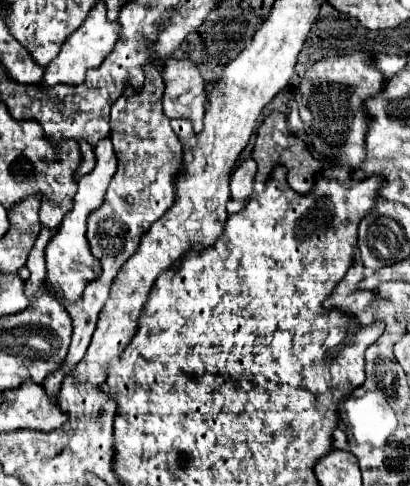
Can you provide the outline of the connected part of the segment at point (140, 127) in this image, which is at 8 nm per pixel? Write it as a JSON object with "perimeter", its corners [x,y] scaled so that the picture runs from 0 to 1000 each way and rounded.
{"perimeter":[[[361,128],[351,152],[351,177],[341,185],[312,181],[307,193],[273,218],[268,284],[278,309],[288,313],[288,350],[263,383],[254,420],[215,444],[210,473],[220,519],[229,531],[239,531],[249,560],[205,593],[205,609],[195,609],[195,617],[146,617],[176,654],[180,679],[166,737],[156,741],[146,761],[117,770],[117,778],[107,782],[107,794],[122,811],[141,811],[151,778],[205,737],[224,683],[234,675],[239,642],[249,638],[249,626],[268,605],[278,568],[293,560],[298,543],[337,514],[341,490],[351,477],[361,477],[366,461],[385,453],[405,432],[415,432],[429,412],[429,370],[444,354],[444,305],[434,280],[415,263],[415,243],[405,243],[405,235],[395,230],[400,165],[390,144]]]}

